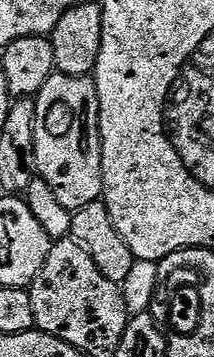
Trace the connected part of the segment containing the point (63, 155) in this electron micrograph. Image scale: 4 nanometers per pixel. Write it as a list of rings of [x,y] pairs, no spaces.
[[[54,72],[35,96],[37,123],[35,124],[35,171],[49,183],[61,207],[72,211],[89,207],[89,203],[103,196],[103,144],[99,138],[99,100],[97,87],[91,77],[74,77]]]

